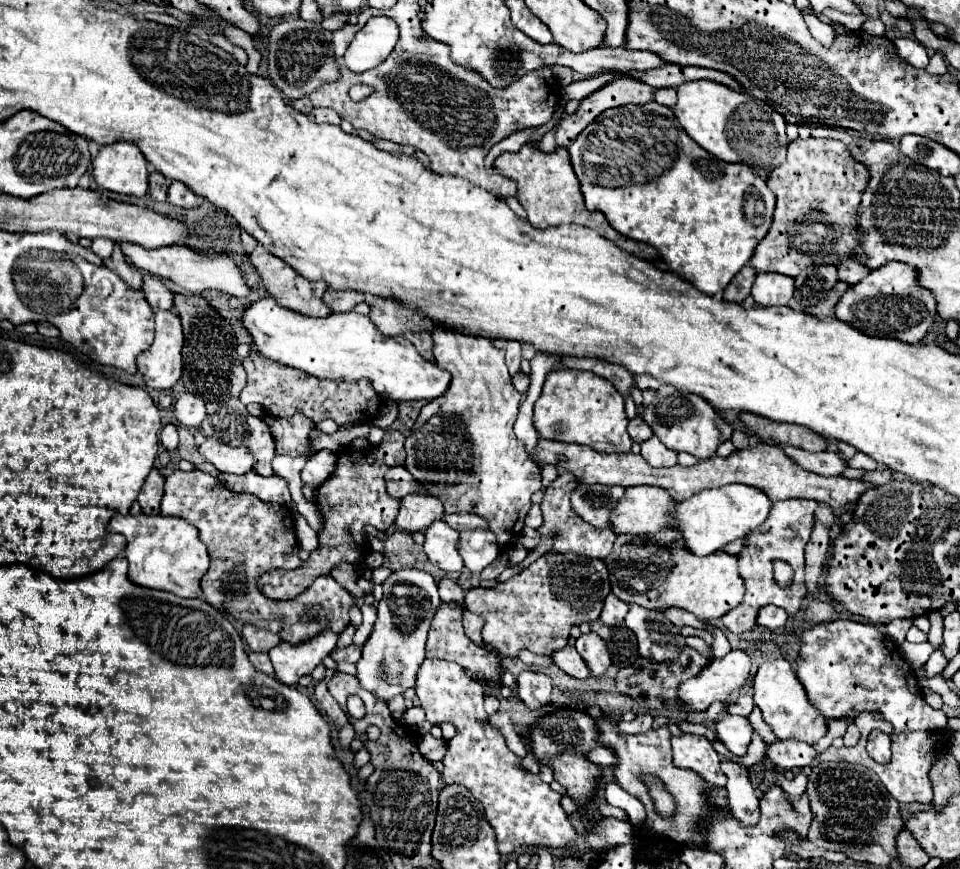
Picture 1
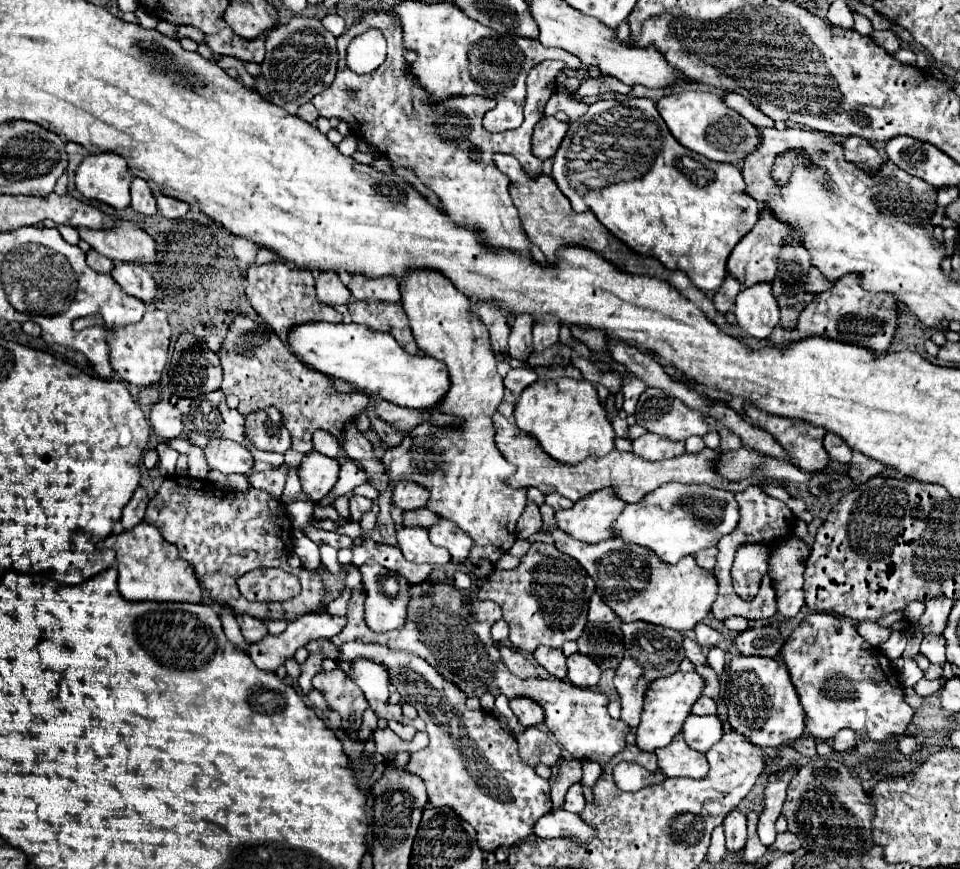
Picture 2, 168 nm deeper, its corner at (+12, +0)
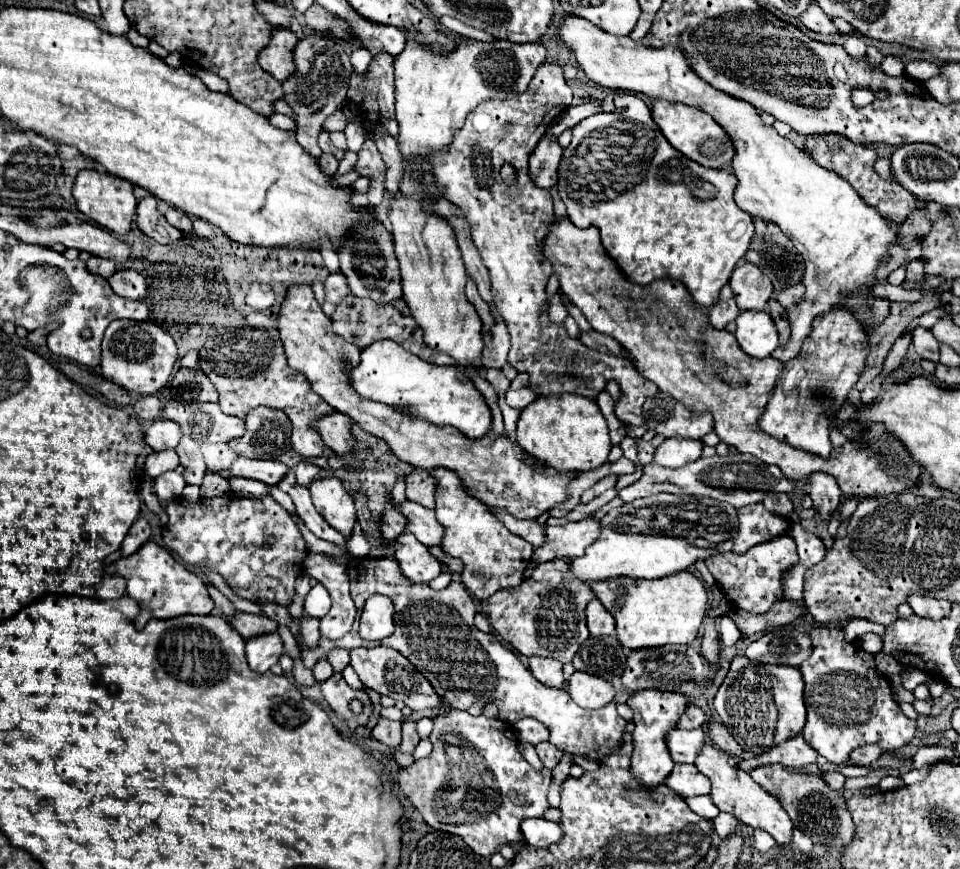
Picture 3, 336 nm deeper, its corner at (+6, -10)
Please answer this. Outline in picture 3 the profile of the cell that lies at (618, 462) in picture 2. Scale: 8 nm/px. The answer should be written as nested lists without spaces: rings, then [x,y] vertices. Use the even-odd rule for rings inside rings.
[[[293,284],[287,290],[287,298],[281,304],[277,314],[277,330],[281,334],[285,354],[289,366],[293,370],[305,374],[313,392],[317,392],[329,406],[337,412],[351,416],[353,422],[361,424],[369,434],[383,438],[393,454],[403,462],[409,462],[419,468],[445,466],[459,474],[469,494],[485,502],[487,506],[495,506],[501,510],[509,510],[513,518],[533,518],[553,508],[559,502],[569,498],[567,486],[579,476],[577,472],[559,472],[553,466],[537,460],[527,454],[517,440],[507,434],[487,432],[481,438],[467,438],[453,426],[433,426],[431,422],[411,418],[403,410],[393,410],[393,406],[383,406],[379,402],[371,402],[361,398],[351,386],[349,378],[345,378],[343,364],[357,362],[359,348],[355,344],[345,342],[339,334],[333,334],[333,320],[327,318],[313,296],[309,284]]]

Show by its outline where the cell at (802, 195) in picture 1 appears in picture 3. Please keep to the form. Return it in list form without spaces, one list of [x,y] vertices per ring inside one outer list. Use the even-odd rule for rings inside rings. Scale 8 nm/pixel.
[[[747,260],[737,264],[729,286],[741,310],[765,310],[773,294],[773,284],[767,280],[763,270]]]

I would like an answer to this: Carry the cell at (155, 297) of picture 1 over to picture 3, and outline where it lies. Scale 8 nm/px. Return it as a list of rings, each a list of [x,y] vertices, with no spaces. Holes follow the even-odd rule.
[[[117,270],[111,278],[109,278],[111,288],[125,298],[131,300],[145,300],[147,296],[147,282],[143,278],[143,274],[135,272],[135,270]]]

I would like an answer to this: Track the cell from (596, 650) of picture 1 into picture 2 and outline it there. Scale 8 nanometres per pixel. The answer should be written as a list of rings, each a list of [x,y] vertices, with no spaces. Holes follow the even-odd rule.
[[[571,654],[567,658],[567,680],[577,688],[595,688],[601,678],[601,668],[583,654]]]

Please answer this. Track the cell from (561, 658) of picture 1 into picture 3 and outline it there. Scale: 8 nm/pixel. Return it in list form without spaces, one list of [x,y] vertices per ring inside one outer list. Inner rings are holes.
[[[529,658],[529,670],[531,674],[545,686],[563,688],[563,666],[555,658]]]

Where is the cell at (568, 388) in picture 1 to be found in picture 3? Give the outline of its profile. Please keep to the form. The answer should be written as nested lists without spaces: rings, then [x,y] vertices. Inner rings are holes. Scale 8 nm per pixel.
[[[577,394],[539,396],[527,408],[521,410],[517,420],[517,442],[523,450],[549,462],[549,466],[561,472],[587,472],[607,462],[611,450],[611,438],[607,422],[595,400]]]

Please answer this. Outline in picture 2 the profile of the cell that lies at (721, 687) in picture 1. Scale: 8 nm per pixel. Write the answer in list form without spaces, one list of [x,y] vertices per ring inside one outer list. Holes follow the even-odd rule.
[[[675,672],[653,680],[647,686],[641,722],[635,730],[637,748],[641,748],[643,752],[655,752],[659,748],[665,748],[681,732],[683,720],[689,716],[691,706],[701,696],[701,690],[703,690],[703,678],[697,672]]]

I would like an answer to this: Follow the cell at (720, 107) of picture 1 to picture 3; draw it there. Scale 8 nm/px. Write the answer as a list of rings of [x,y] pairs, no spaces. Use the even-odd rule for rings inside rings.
[[[655,100],[651,114],[653,114],[653,120],[657,122],[657,126],[661,128],[661,132],[665,134],[665,138],[679,152],[683,152],[687,158],[691,158],[691,160],[695,160],[695,162],[699,162],[701,166],[707,166],[707,168],[729,168],[725,164],[731,164],[731,160],[735,156],[733,140],[707,112],[679,104],[679,102]]]

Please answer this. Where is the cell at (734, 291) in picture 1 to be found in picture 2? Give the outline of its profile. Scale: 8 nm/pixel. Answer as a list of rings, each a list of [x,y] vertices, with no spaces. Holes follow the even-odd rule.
[[[727,276],[727,280],[721,284],[721,288],[719,288],[719,290],[715,292],[715,296],[713,296],[715,308],[717,308],[721,314],[729,312],[729,310],[733,308],[733,304],[735,304],[735,296],[739,294],[739,290],[741,290],[741,284],[739,284],[735,278]]]

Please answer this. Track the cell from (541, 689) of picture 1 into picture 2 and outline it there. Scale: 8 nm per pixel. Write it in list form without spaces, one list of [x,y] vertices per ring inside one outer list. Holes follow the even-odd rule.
[[[513,698],[513,700],[509,702],[509,706],[511,706],[511,710],[515,712],[519,724],[525,726],[525,728],[537,726],[537,724],[541,724],[543,718],[545,718],[545,716],[543,716],[543,708],[541,708],[537,702],[529,700],[529,698]]]

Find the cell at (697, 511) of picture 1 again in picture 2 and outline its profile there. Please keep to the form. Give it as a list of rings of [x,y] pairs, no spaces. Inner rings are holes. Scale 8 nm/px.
[[[671,482],[643,496],[641,502],[627,504],[615,524],[611,524],[611,532],[623,542],[655,552],[655,556],[667,564],[677,564],[683,556],[715,546],[725,534],[735,530],[737,522],[739,508],[733,492]]]

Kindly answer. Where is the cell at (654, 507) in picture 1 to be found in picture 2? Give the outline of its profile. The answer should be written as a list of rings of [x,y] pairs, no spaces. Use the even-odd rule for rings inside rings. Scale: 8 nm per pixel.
[[[611,490],[593,492],[591,496],[575,502],[573,508],[557,510],[555,524],[573,538],[595,544],[613,536],[609,526],[619,516],[623,506],[625,502],[613,496]]]

